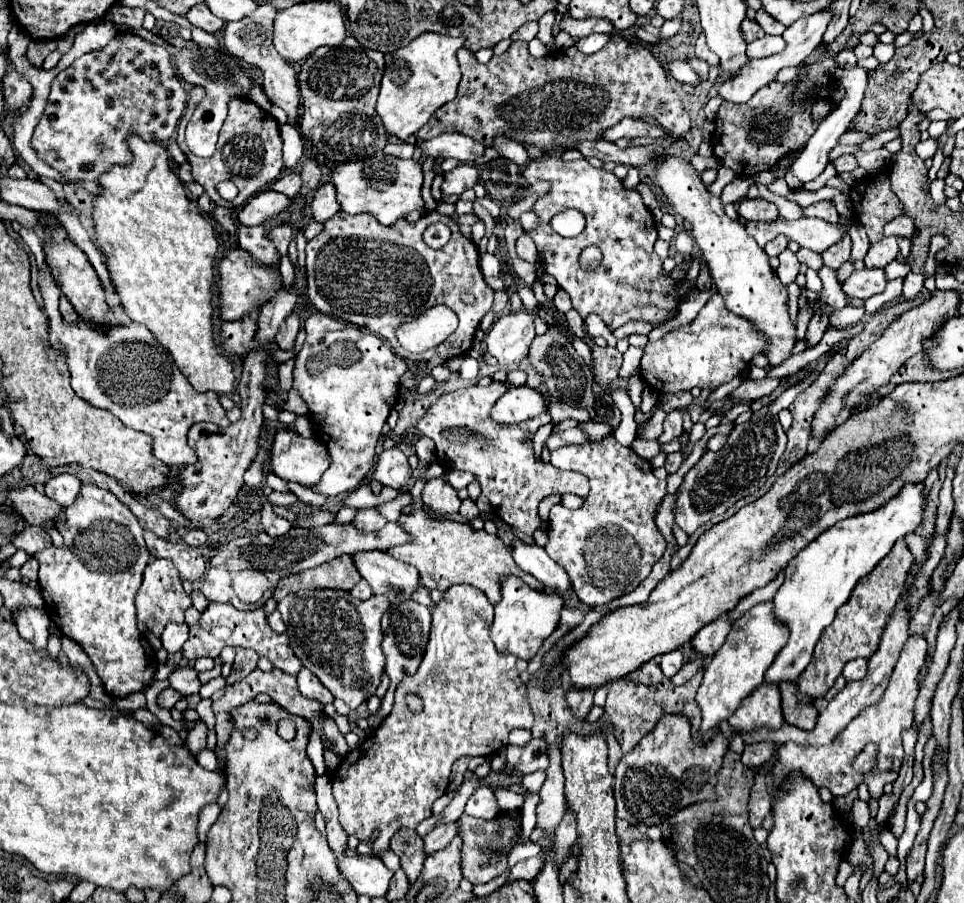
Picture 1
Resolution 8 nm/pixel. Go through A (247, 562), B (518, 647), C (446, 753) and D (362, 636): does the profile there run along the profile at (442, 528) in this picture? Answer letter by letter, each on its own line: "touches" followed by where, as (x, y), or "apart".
A: touches (407, 532)
B: touches (521, 580)
C: touches (476, 587)
D: apart

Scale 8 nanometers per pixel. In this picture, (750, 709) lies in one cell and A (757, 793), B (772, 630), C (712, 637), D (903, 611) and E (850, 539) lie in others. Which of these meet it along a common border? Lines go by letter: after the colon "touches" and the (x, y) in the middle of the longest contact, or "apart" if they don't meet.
A: apart
B: touches (743, 700)
C: apart
D: touches (762, 728)
E: touches (770, 683)

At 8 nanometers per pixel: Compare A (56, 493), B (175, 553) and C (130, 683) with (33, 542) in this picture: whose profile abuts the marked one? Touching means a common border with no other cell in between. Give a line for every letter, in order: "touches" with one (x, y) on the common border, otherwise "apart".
A: apart
B: apart
C: touches (42, 550)

